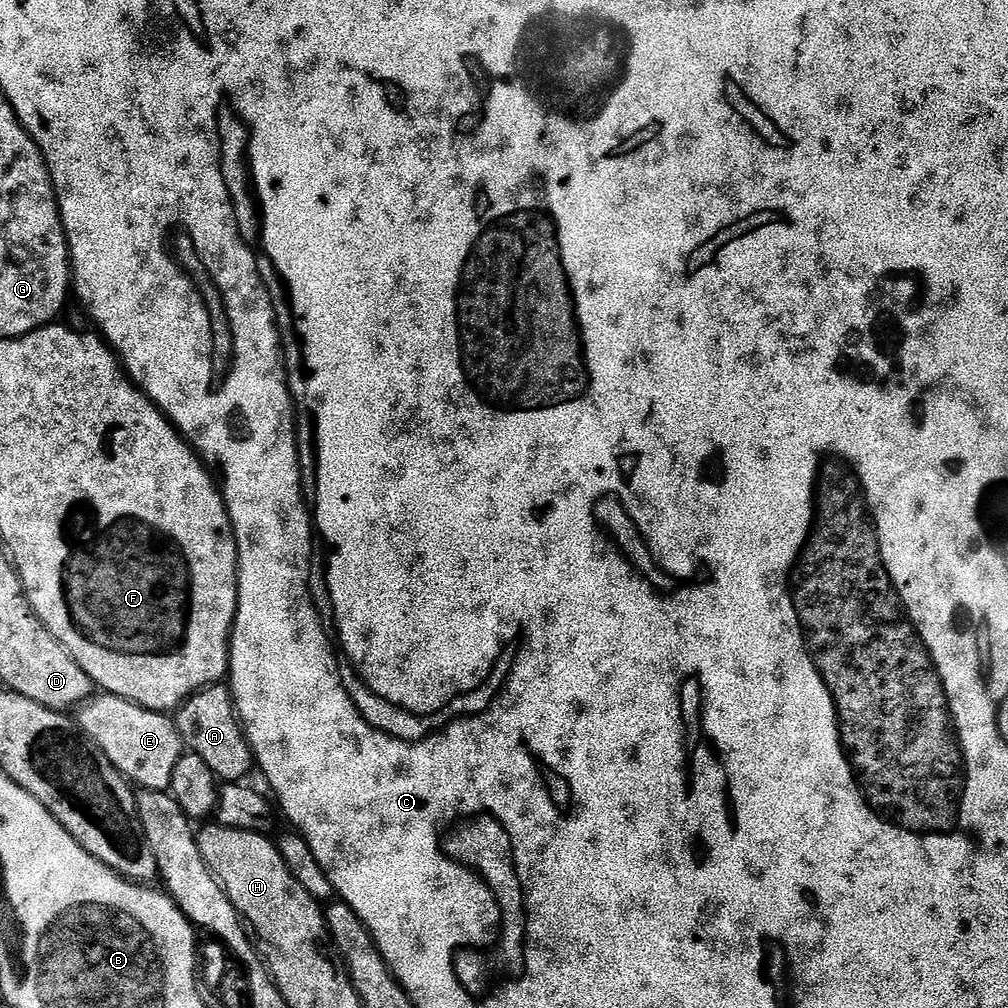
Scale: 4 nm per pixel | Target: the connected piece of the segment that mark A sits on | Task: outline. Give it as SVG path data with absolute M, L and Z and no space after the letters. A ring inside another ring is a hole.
M223 683L201 688L188 697L175 709L174 723L185 749L202 758L202 762L210 766L216 775L217 781L244 782L249 779L248 771L253 771L254 768L252 748L240 727L231 691Z

